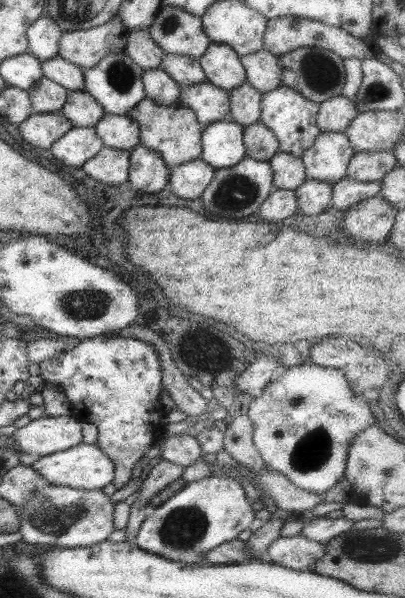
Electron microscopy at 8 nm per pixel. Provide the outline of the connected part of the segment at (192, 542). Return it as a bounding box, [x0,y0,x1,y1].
[132,473,254,564]

